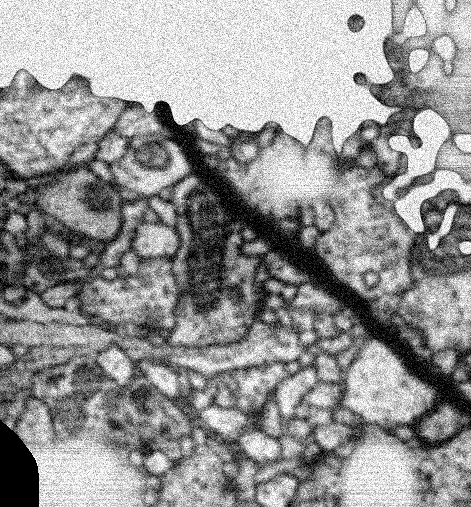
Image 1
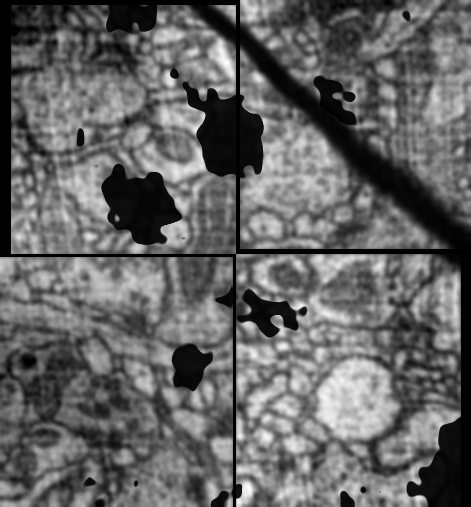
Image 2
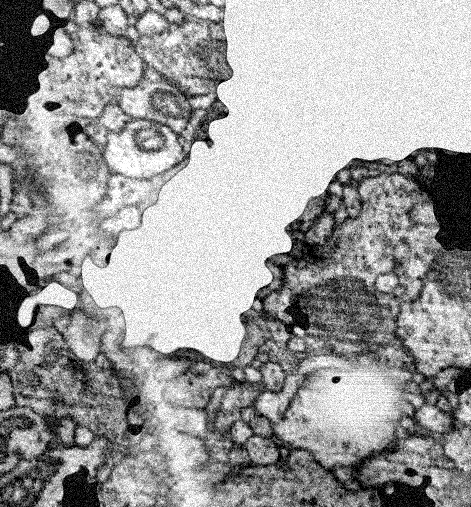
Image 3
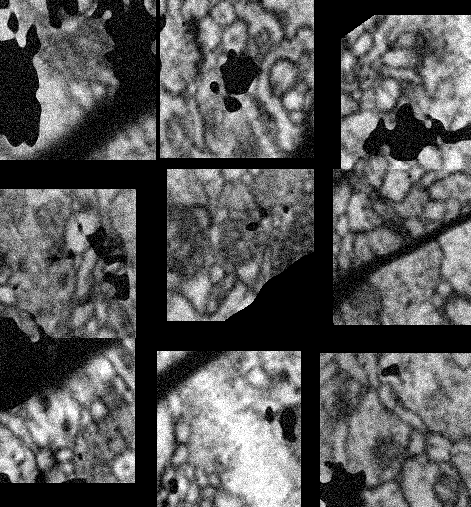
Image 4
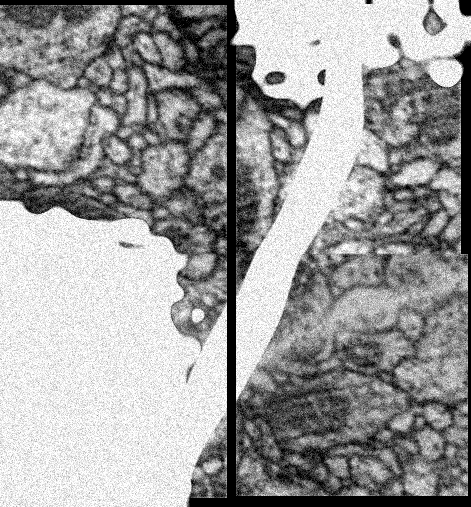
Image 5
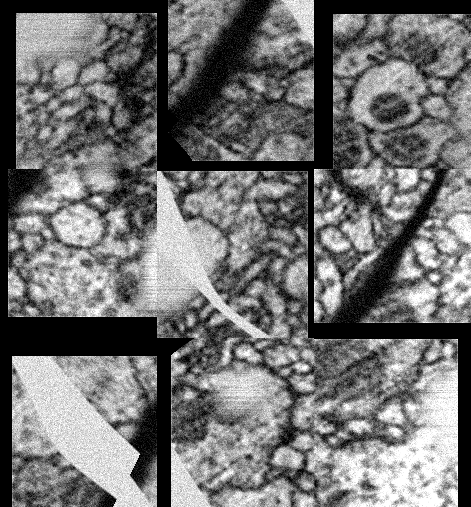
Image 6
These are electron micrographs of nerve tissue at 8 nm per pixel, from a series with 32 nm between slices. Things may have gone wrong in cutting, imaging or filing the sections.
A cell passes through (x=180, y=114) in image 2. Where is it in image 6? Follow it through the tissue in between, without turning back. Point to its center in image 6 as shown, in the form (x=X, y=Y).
(x=418, y=145)

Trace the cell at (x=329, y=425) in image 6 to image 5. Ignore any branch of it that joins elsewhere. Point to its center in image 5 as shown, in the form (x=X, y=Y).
(x=271, y=452)

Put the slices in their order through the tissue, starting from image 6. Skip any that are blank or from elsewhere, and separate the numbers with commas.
6, 5, 3, 4, 1, 2

